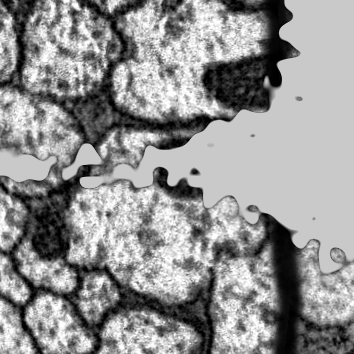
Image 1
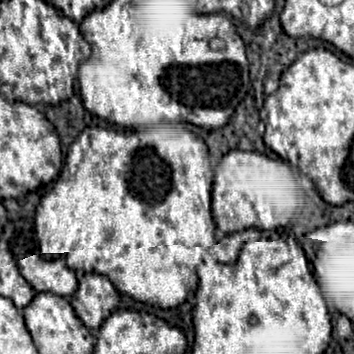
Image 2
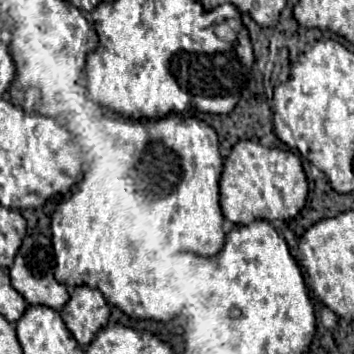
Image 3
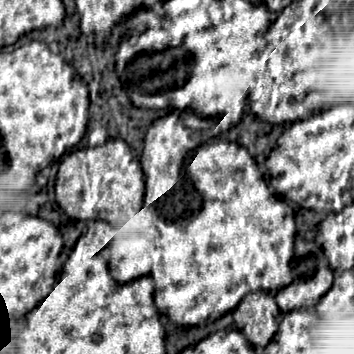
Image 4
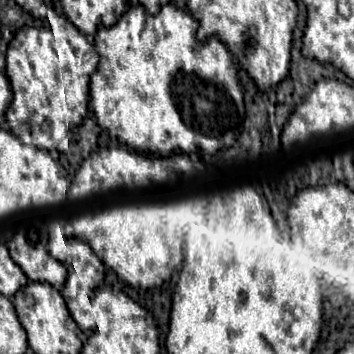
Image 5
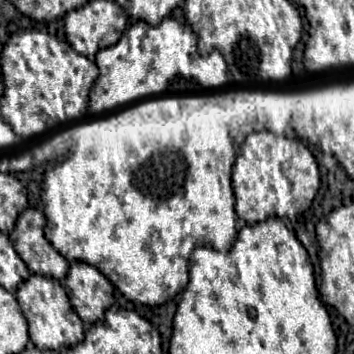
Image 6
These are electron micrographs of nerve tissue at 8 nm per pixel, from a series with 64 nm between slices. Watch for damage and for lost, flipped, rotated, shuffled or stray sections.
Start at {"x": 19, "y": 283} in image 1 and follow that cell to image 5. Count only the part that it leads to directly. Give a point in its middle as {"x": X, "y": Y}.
{"x": 1, "y": 272}

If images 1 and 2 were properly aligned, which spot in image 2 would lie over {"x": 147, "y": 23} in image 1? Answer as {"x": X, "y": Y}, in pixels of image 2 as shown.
{"x": 112, "y": 25}

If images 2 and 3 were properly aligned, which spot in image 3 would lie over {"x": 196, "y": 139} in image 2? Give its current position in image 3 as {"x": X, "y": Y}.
{"x": 205, "y": 127}

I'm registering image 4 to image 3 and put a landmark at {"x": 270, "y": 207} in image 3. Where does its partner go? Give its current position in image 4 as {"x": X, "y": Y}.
{"x": 92, "y": 205}

